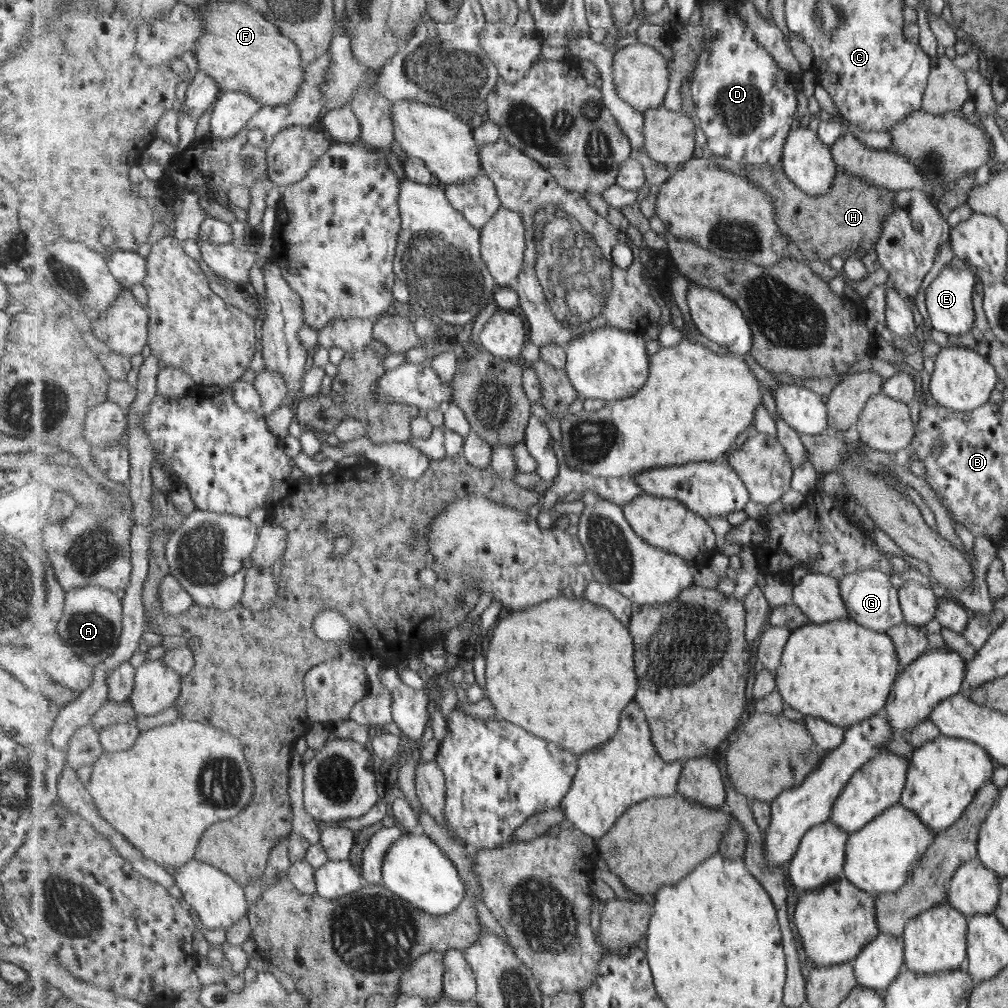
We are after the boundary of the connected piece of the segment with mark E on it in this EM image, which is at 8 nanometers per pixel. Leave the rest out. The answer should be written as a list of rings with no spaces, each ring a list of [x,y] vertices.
[[[948,263],[944,264],[942,271],[931,280],[924,292],[930,326],[935,331],[946,335],[963,335],[971,330],[973,325],[972,292],[977,283],[981,282],[978,276],[966,268],[951,268]]]

